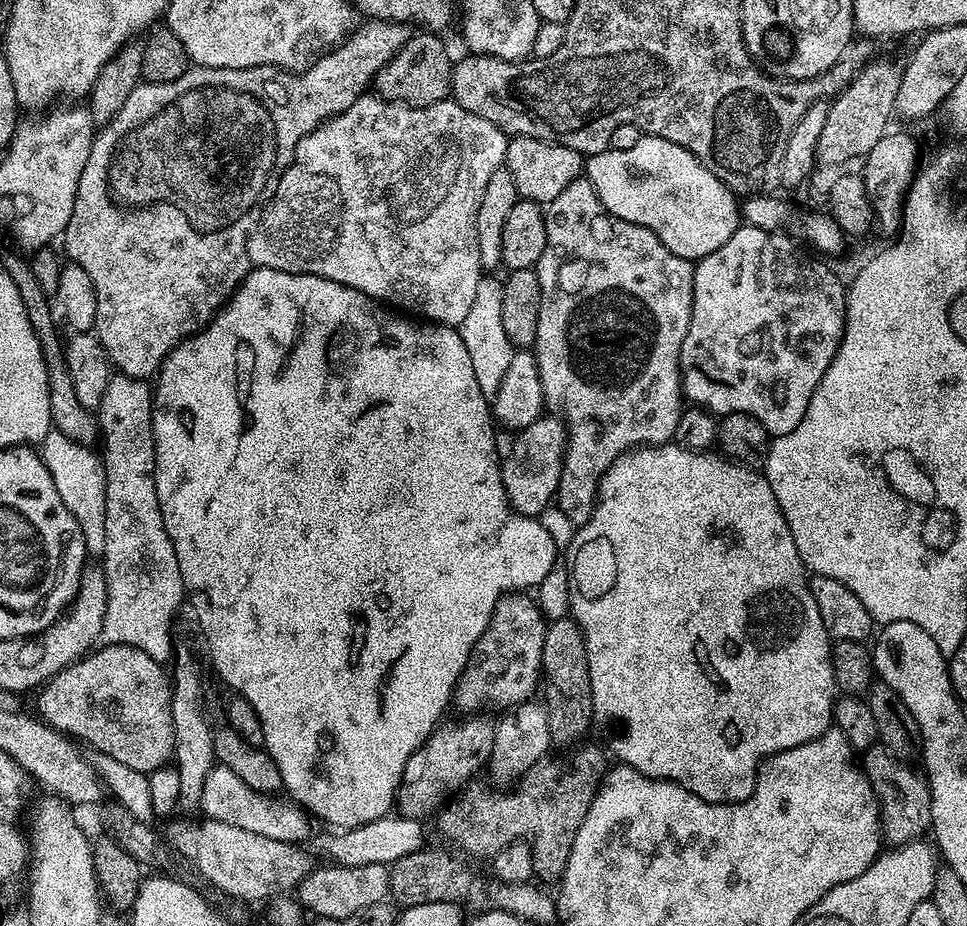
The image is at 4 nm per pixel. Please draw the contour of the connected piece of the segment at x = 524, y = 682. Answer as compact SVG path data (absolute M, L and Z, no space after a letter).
M504 594L452 691L452 704L460 714L484 714L487 708L507 710L529 703L542 680L542 642L546 621L540 605L528 594Z

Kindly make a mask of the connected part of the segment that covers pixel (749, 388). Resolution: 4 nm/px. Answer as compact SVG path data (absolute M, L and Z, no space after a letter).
M745 223L737 228L734 234L730 234L728 241L718 246L718 250L695 261L690 326L686 338L682 338L682 354L680 355L680 386L685 401L691 402L697 408L703 408L704 411L712 413L717 418L729 416L735 412L750 414L758 418L758 422L762 422L762 426L773 437L790 434L790 430L794 430L794 426L802 422L802 414L806 414L806 406L810 406L810 398L818 382L822 382L822 374L826 374L834 354L840 349L840 339L844 337L844 324L848 321L846 318L848 289L845 281L840 281L823 264L825 263L823 259L811 260L810 257L803 256L799 246L790 237L784 235L783 231L771 232Z

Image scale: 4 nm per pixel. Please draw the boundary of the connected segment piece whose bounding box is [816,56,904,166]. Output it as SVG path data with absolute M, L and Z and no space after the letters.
M884 56L861 67L851 82L829 103L825 128L818 138L817 161L834 166L852 158L862 158L874 148L876 142L887 133L888 122L893 119L898 98L898 86L902 82L904 64Z

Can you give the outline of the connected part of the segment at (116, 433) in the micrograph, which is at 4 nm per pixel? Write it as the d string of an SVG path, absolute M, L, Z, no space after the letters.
M116 374L111 377L102 394L98 407L98 440L104 443L102 459L106 474L106 522L104 523L104 546L102 567L106 574L106 618L102 622L99 643L121 644L142 650L150 658L161 662L173 655L174 643L169 633L176 611L186 600L182 582L182 570L178 570L178 558L166 534L162 522L162 510L158 506L156 489L156 447L152 433L152 397L154 388L147 379Z

